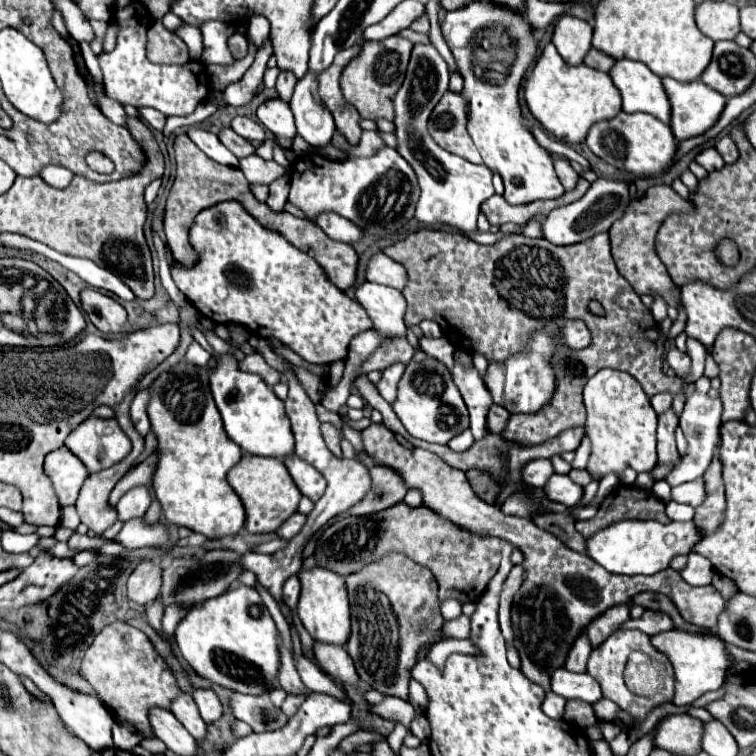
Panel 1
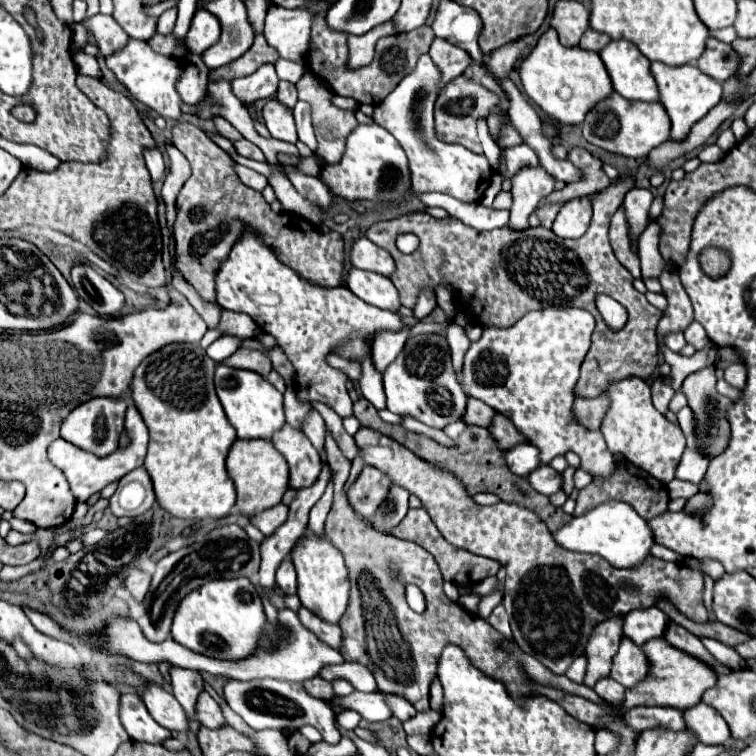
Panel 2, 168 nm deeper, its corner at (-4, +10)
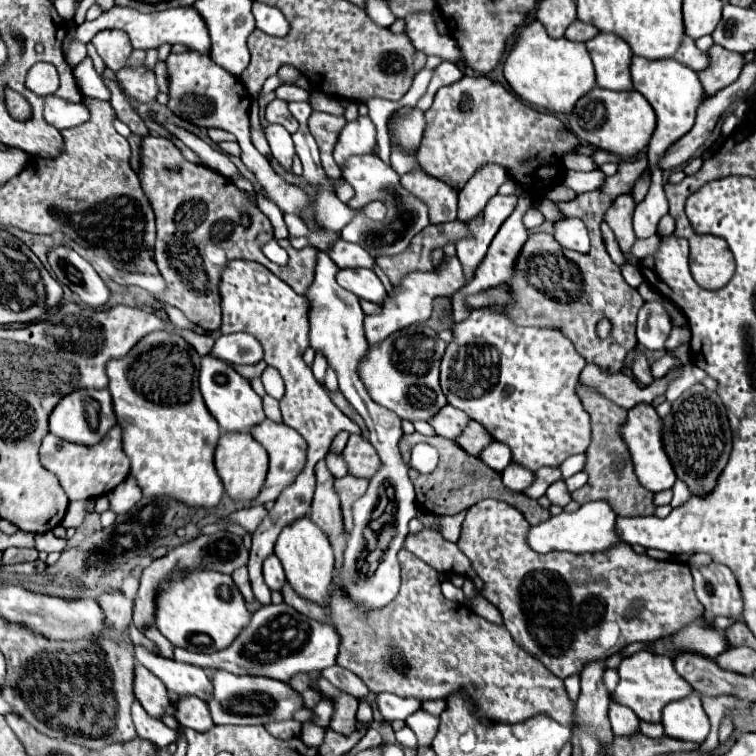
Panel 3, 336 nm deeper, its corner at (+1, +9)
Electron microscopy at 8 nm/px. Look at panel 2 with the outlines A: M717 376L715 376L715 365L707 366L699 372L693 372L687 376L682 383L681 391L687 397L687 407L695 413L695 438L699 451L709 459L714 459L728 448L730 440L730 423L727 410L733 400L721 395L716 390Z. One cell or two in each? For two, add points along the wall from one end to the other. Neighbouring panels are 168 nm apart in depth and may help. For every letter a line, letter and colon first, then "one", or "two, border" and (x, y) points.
A: one

